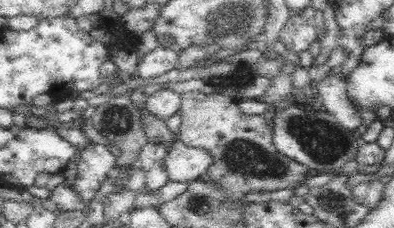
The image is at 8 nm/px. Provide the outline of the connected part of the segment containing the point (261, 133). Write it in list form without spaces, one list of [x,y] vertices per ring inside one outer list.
[[[181,91],[181,125],[178,131],[178,137],[180,140],[189,147],[198,147],[203,151],[206,151],[211,158],[211,165],[207,167],[207,171],[201,177],[203,180],[209,179],[210,181],[214,181],[217,186],[221,186],[223,189],[229,190],[231,195],[235,193],[235,197],[241,197],[244,193],[248,191],[275,191],[277,189],[287,189],[287,187],[293,187],[294,189],[302,190],[305,185],[305,180],[308,179],[310,172],[309,170],[303,166],[301,163],[290,159],[286,155],[283,155],[281,151],[275,148],[275,142],[273,142],[273,125],[269,119],[270,115],[265,114],[254,114],[249,115],[244,113],[239,107],[239,100],[237,98],[231,98],[231,96],[227,97],[223,94],[219,94],[219,92],[213,93],[203,93],[200,91]]]

